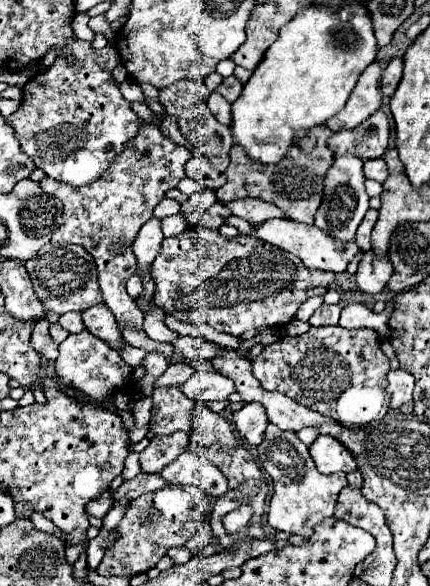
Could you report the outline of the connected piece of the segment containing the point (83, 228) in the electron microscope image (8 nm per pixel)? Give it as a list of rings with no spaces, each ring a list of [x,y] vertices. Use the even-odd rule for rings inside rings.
[[[133,103],[133,109],[143,119],[143,125],[137,137],[127,143],[125,151],[117,155],[117,159],[103,173],[103,177],[85,187],[71,187],[51,177],[45,177],[41,181],[41,187],[63,203],[63,219],[51,241],[75,243],[85,247],[85,251],[93,255],[105,305],[113,311],[117,327],[121,331],[143,329],[143,311],[125,291],[125,283],[131,275],[135,275],[137,265],[137,259],[133,259],[131,243],[141,225],[153,217],[155,205],[165,197],[169,189],[175,189],[177,183],[185,177],[183,167],[189,159],[189,151],[185,147],[179,147],[163,137],[159,127],[151,123],[153,111],[145,103]]]

